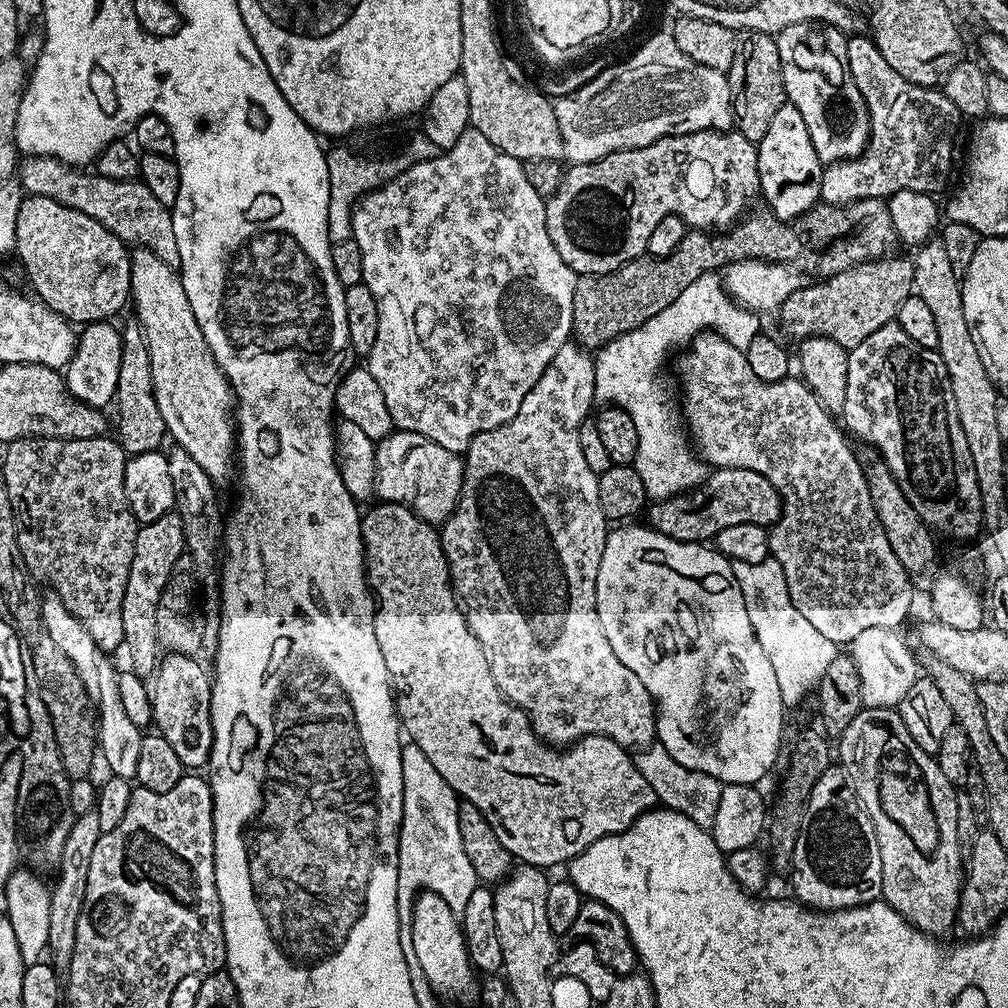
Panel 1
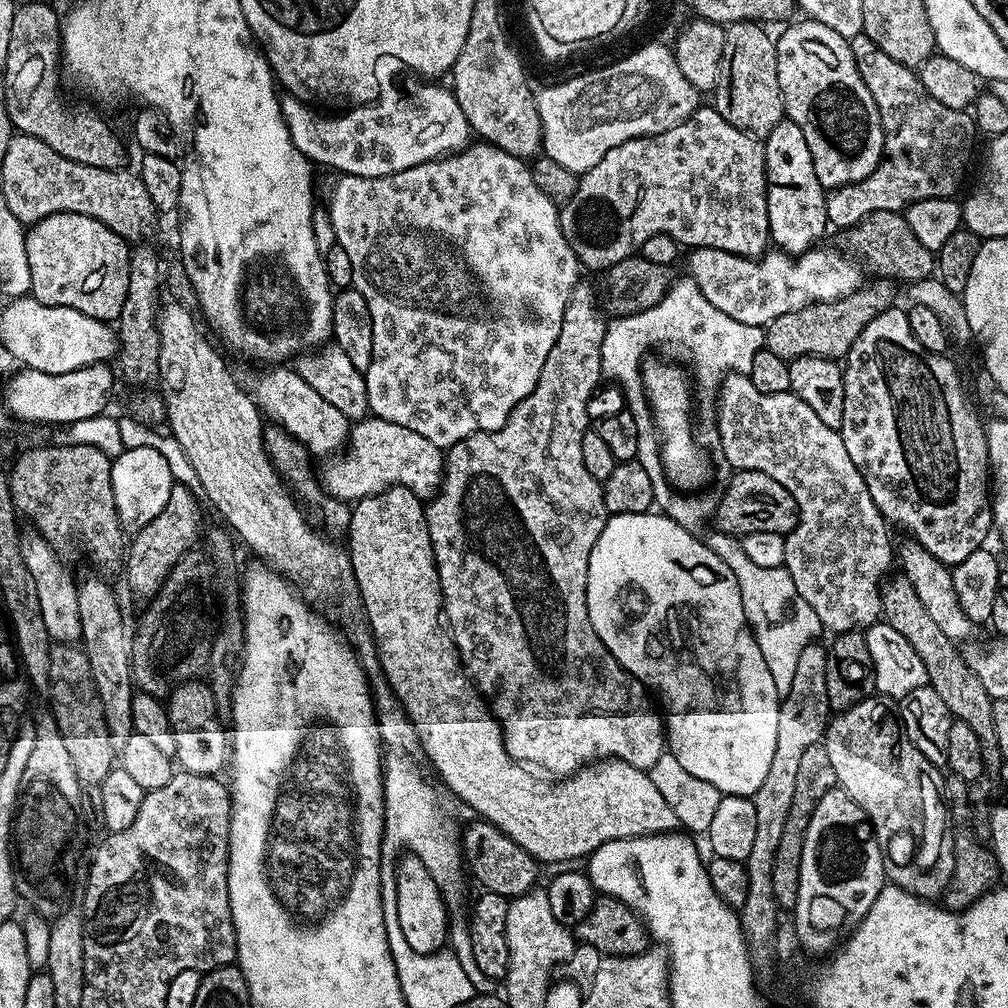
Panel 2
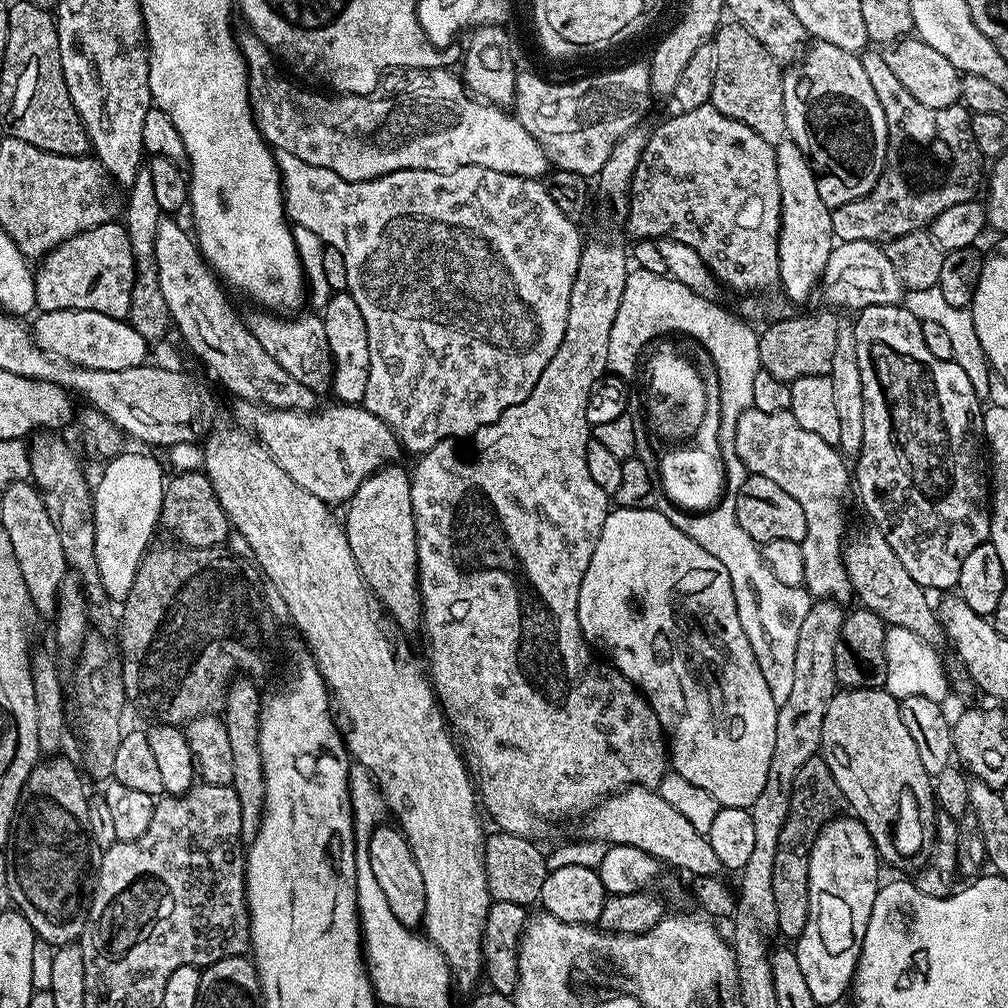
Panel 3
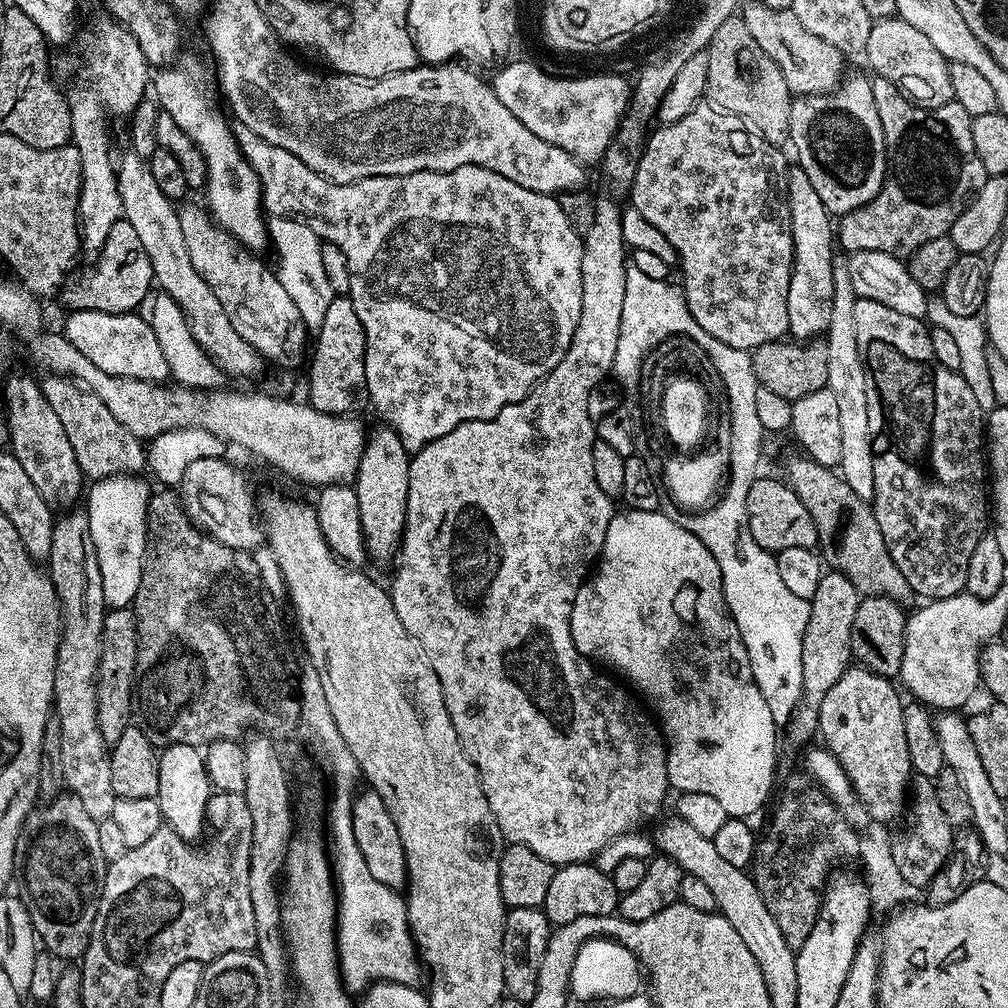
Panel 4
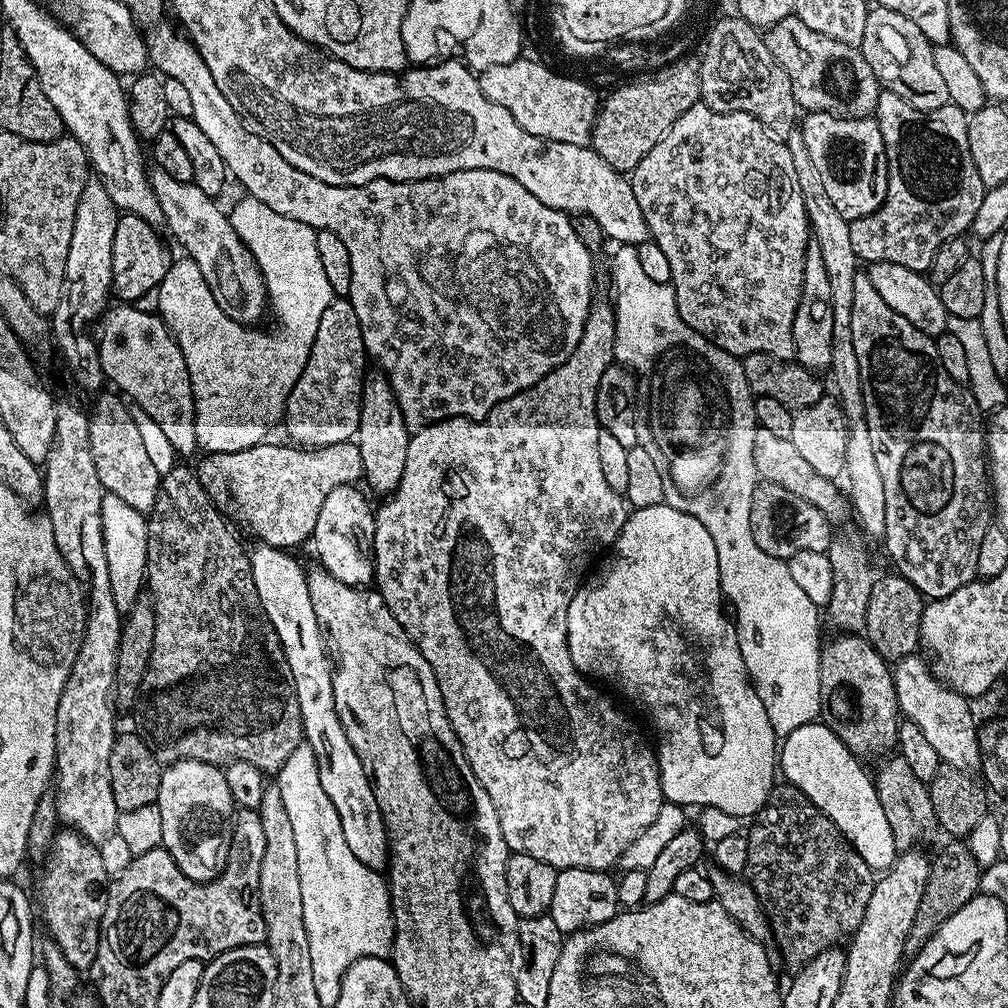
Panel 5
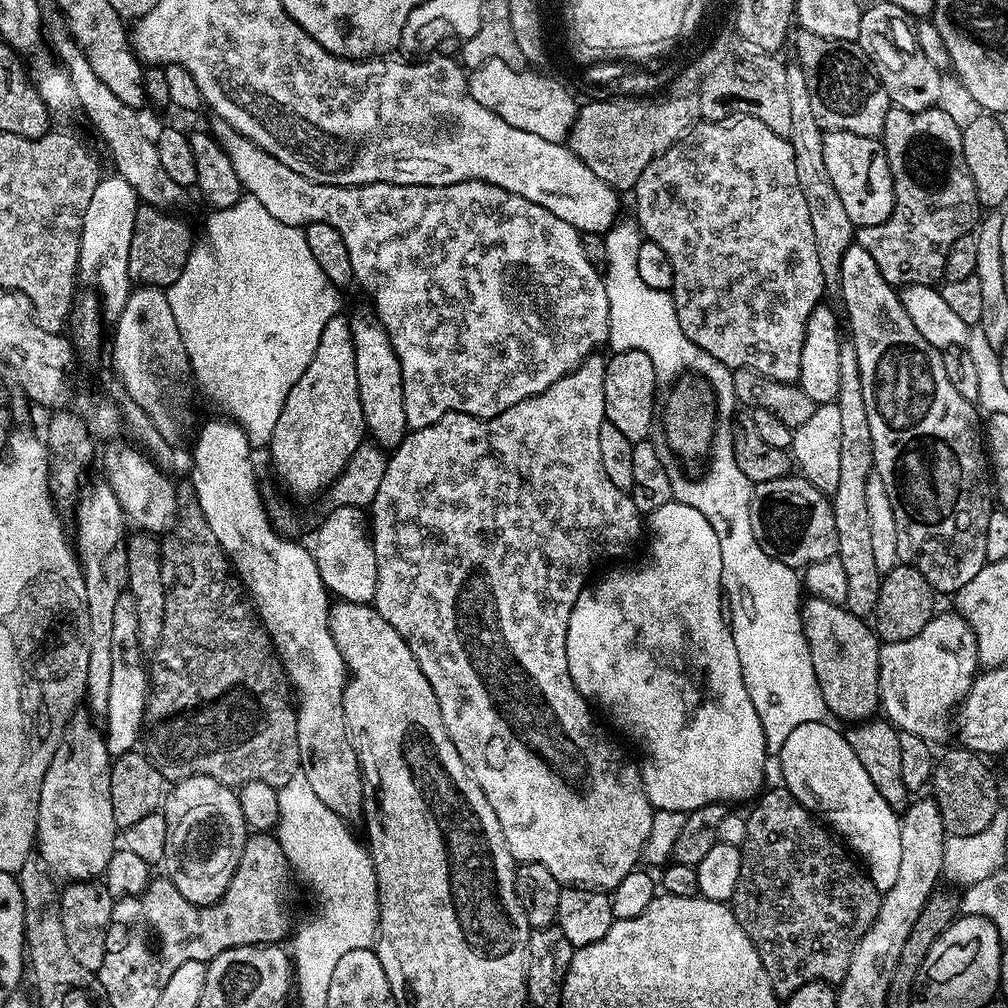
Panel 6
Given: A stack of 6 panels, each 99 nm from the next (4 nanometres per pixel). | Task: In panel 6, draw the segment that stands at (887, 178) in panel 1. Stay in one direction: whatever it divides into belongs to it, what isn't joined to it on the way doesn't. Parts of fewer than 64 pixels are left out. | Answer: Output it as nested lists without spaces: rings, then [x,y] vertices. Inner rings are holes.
[[[892,106],[886,114],[882,143],[884,145],[884,153],[888,159],[888,165],[890,166],[892,185],[894,186],[894,210],[890,214],[890,218],[886,218],[886,222],[882,222],[878,226],[856,228],[854,240],[855,243],[862,246],[862,250],[870,253],[870,258],[874,258],[874,263],[878,266],[878,270],[882,270],[882,278],[886,278],[886,282],[890,282],[894,286],[907,286],[909,284],[939,285],[944,280],[946,254],[950,254],[950,246],[954,246],[954,242],[958,242],[958,238],[969,235],[977,227],[978,217],[982,212],[978,202],[978,194],[974,194],[974,178],[970,178],[970,170],[966,170],[966,154],[962,154],[961,125],[959,123],[956,125],[955,118],[950,113],[943,112],[942,109],[943,107],[937,106],[927,108],[921,112],[911,112],[910,110],[902,110]]]

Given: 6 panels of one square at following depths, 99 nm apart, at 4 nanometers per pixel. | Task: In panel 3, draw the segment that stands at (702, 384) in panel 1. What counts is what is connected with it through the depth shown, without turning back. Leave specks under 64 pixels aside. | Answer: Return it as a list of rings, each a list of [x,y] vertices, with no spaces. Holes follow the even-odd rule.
[[[751,407],[742,413],[736,423],[736,453],[738,458],[742,458],[745,469],[751,475],[765,476],[770,478],[770,482],[778,482],[778,486],[782,486],[782,490],[786,490],[786,494],[790,494],[790,498],[794,498],[794,502],[802,506],[806,514],[806,534],[799,540],[804,563],[803,587],[816,598],[844,602],[847,596],[851,597],[852,584],[848,581],[844,569],[845,545],[842,543],[845,539],[844,499],[847,498],[848,492],[850,496],[850,468],[849,465],[848,468],[844,465],[846,460],[839,447],[830,442],[822,442],[818,434],[810,434],[810,430],[798,426],[791,411],[766,414]]]

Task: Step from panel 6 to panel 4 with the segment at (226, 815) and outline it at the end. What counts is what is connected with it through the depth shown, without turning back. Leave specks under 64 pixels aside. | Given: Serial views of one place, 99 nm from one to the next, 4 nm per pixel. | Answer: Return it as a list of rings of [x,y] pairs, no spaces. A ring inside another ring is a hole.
[[[171,744],[160,752],[158,766],[158,794],[164,824],[172,828],[184,840],[196,842],[206,832],[208,799],[213,794],[213,786],[208,777],[204,752],[194,744]]]

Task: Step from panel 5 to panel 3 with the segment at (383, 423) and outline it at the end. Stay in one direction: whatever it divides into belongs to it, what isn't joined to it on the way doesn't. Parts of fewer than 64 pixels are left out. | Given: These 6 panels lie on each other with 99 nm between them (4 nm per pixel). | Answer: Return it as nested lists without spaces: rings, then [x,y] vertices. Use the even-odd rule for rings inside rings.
[[[399,463],[385,464],[353,494],[347,501],[348,513],[342,516],[344,533],[350,542],[350,551],[354,553],[354,562],[366,582],[366,586],[376,597],[381,609],[389,617],[393,616],[404,628],[412,628],[421,623],[422,609],[420,607],[420,579],[416,576],[418,566],[418,550],[416,549],[416,515],[412,505],[412,482],[409,469],[399,468]]]

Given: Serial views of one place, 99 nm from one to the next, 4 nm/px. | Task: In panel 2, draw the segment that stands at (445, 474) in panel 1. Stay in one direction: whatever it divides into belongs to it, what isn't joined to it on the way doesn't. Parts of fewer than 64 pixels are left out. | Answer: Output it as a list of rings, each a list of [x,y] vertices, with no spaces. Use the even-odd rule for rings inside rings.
[[[375,418],[357,420],[351,425],[345,454],[336,454],[325,459],[322,487],[333,500],[355,502],[364,496],[373,496],[382,490],[398,486],[406,486],[415,496],[427,502],[440,490],[440,482],[444,478],[445,453],[434,442],[422,438],[422,434],[414,434],[414,430],[406,430],[406,426],[398,426],[398,422],[386,422]]]

